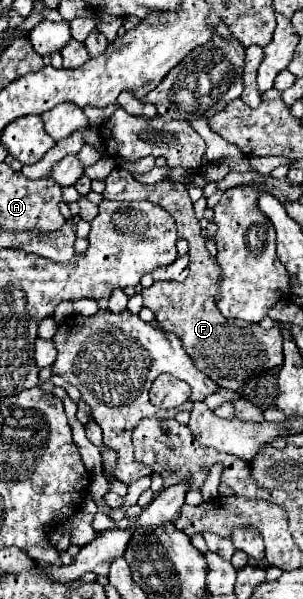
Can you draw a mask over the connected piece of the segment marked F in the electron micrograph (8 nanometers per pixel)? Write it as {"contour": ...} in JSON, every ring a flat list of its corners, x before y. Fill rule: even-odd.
{"contour":[[114,169,106,177,106,189,104,199,110,201,152,201,160,207,164,207,178,225,178,237,186,239,190,243,190,275,184,283,176,281,156,281,152,287,142,289,144,307,148,307,154,315,160,327,164,331,174,333,182,339,184,351,192,357,194,365,204,371,214,383,218,383,224,389,236,391,246,379,256,375,262,367,272,369,282,365,282,333,278,327,272,327,270,331,262,329,260,325,248,325,248,323,228,323,224,315,220,315,214,295,216,295,216,279,220,277,220,269,216,265,216,259,206,251,202,237,202,229,198,225,198,219,192,209,192,201,188,195,188,189,180,181,164,179,154,185,142,185,134,179,132,173,124,169]]}

